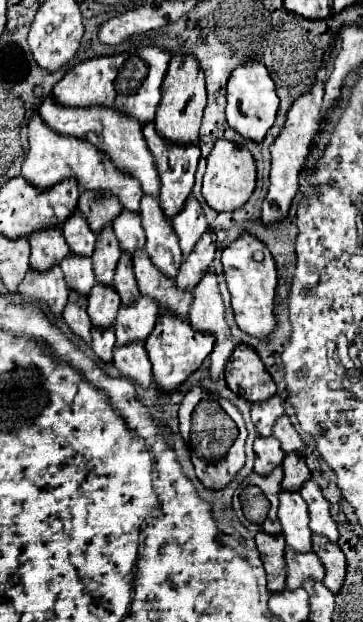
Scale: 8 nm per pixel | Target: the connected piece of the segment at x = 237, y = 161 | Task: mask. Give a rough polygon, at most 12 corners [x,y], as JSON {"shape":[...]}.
{"shape":[[216,140],[202,194],[218,212],[238,210],[256,186],[246,146]]}

